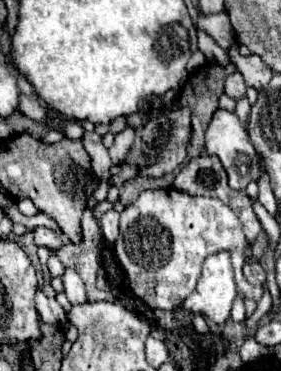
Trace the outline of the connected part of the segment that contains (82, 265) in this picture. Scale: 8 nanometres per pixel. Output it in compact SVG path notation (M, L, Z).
M87 205L83 219L81 219L81 227L83 227L83 241L81 243L71 243L67 241L59 251L55 251L55 255L59 257L59 261L65 267L75 269L87 289L87 301L109 301L113 303L115 297L111 291L103 291L97 289L95 279L97 279L97 269L101 267L101 227L99 227L99 219L93 213L93 207Z

